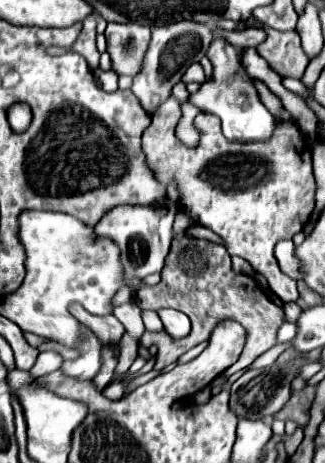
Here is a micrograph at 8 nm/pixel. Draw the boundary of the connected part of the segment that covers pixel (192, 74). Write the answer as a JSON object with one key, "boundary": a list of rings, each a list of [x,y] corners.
{"boundary":[[[193,63],[185,75],[183,75],[183,81],[189,83],[189,81],[197,81],[197,83],[203,83],[205,81],[205,73],[203,73],[203,67],[199,63]]]}

